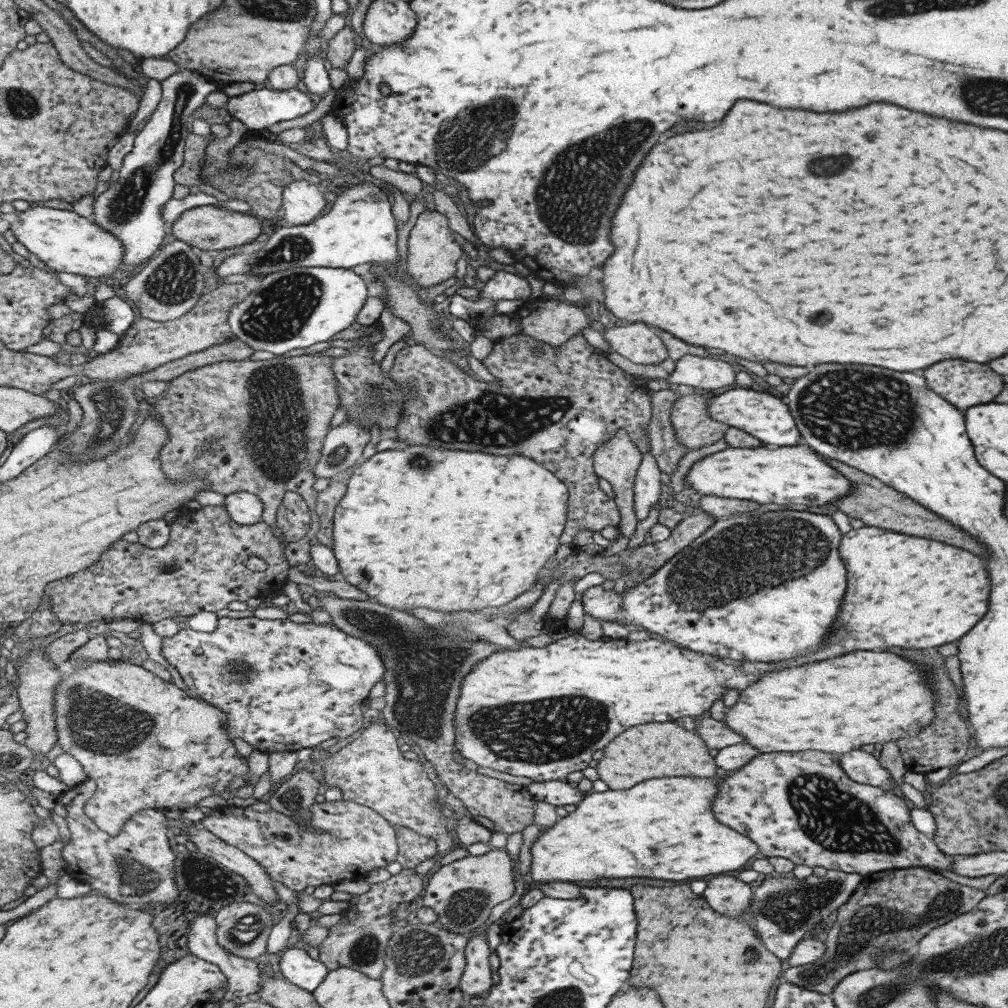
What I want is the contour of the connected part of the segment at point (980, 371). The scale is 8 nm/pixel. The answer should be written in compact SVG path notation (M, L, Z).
M965 360L937 362L937 364L923 370L923 378L927 382L927 388L937 392L941 398L949 400L949 404L953 404L959 410L985 404L985 402L988 403L989 400L999 394L999 390L1003 388L1004 384L1001 376L991 372L987 364L973 364L973 362L965 362Z

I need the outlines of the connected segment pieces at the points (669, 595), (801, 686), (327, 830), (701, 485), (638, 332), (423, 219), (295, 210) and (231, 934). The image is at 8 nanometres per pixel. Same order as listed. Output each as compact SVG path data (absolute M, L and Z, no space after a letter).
M797 510L767 511L753 516L748 513L733 513L726 518L717 519L717 522L713 522L713 526L709 526L680 552L666 560L665 564L662 564L649 578L635 586L625 588L623 595L617 595L612 590L605 591L597 585L583 591L579 600L582 602L583 612L597 621L600 619L603 622L622 623L632 630L643 629L653 637L667 638L693 652L705 652L711 656L727 656L731 660L757 660L757 662L787 660L787 658L803 656L805 652L813 652L823 640L823 636L827 634L829 624L837 614L839 600L845 590L845 568L837 556L837 544L839 544L841 535L829 515Z
M849 652L845 656L833 658L833 660L823 660L823 662L813 662L813 664L805 664L805 666L797 666L797 668L789 668L789 670L781 670L781 672L771 672L767 676L763 676L759 682L751 684L749 688L745 688L739 694L739 700L735 702L735 706L727 708L725 712L725 726L731 728L733 732L741 734L745 738L747 744L753 744L753 748L757 748L759 752L801 752L801 750L819 750L819 752L831 752L833 755L841 755L854 749L859 749L863 744L878 744L883 746L883 742L897 741L913 737L913 734L925 729L925 727L934 719L934 694L931 694L927 680L923 678L923 668L917 664L909 664L909 660L891 654L891 652Z
M341 799L336 802L324 802L312 807L310 828L302 828L291 816L272 809L269 812L255 812L249 808L222 808L205 816L199 824L225 842L240 848L263 865L272 880L281 882L293 891L310 891L323 885L332 885L341 880L365 880L369 872L385 868L392 862L398 862L400 843L397 828L377 810Z
M807 445L757 448L727 447L696 460L680 478L705 496L751 500L759 504L823 506L852 491L852 484Z
M641 322L603 329L611 352L627 358L633 364L659 364L668 354L656 329Z
M427 209L417 215L407 235L407 256L404 263L405 270L415 286L429 288L455 274L455 262L461 259L463 252L453 241L449 231L447 218L443 214Z
M298 180L284 188L284 220L287 226L306 225L330 208L331 197L319 185Z
M235 902L215 916L219 944L229 952L255 960L267 952L269 934L275 926L269 908Z

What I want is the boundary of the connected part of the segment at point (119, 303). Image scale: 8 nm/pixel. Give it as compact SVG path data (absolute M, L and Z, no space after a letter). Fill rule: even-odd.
M113 296L108 300L96 303L105 311L105 326L95 329L99 331L109 331L117 335L123 335L135 324L135 310L132 310L132 302L123 300L121 296Z

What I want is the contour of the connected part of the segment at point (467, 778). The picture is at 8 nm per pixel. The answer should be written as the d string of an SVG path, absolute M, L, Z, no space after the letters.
M324 594L321 608L333 618L338 628L351 636L375 644L387 665L384 676L386 685L384 699L386 706L381 710L382 720L396 732L403 733L423 752L423 758L433 765L437 778L449 794L459 799L472 816L472 820L491 832L513 834L521 832L534 822L535 801L526 787L508 784L489 776L469 773L452 758L454 747L454 710L462 678L479 660L491 652L515 650L519 647L544 647L553 642L546 632L526 638L519 644L501 647L489 641L468 641L455 635L448 635L439 627L428 626L425 622L409 616L403 610L393 610L375 602L361 602Z

